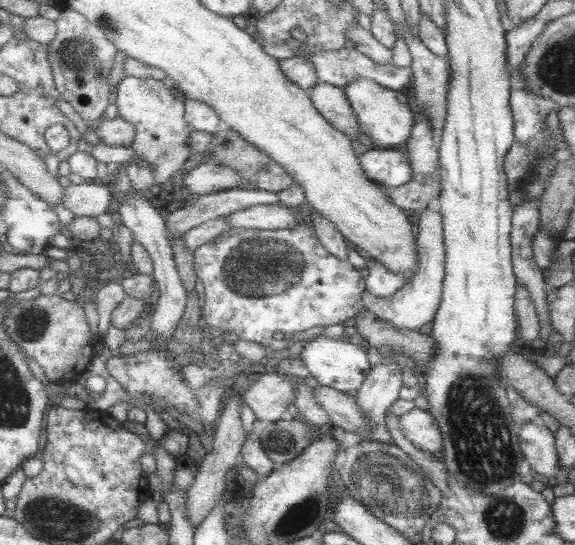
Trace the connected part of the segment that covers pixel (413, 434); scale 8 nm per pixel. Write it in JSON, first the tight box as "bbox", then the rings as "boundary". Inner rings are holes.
{"bbox":[401,409,443,453],"boundary":[[[413,409],[401,417],[401,431],[415,447],[435,453],[443,449],[443,435],[429,409]]]}

